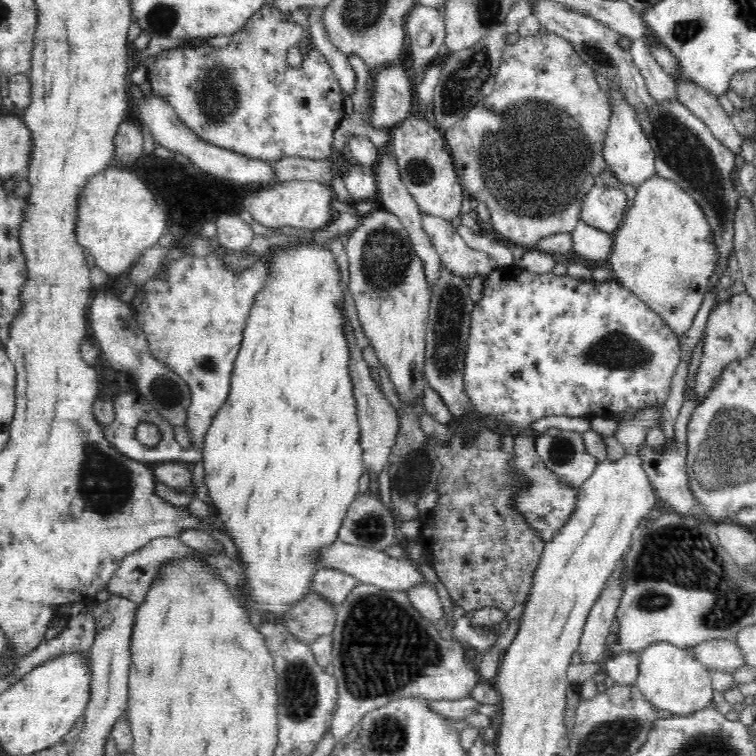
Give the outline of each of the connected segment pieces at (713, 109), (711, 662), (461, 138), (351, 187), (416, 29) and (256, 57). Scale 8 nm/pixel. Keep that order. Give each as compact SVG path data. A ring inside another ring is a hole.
M675 78L673 80L678 91L679 102L688 109L692 116L701 120L709 133L734 155L736 167L742 167L745 164L744 156L742 156L745 136L737 131L731 117L724 111L718 99L695 84L687 84L685 80L679 82Z
M734 639L704 642L691 649L695 658L710 672L734 673L747 659Z
M548 30L522 36L515 44L505 45L496 80L494 80L492 85L492 92L485 96L476 108L470 109L468 114L459 123L456 123L456 126L446 130L444 133L445 142L451 154L459 184L463 190L470 193L472 198L474 197L478 202L481 201L488 206L494 229L498 231L498 234L502 235L503 239L507 239L513 245L533 249L546 236L562 234L562 232L572 233L580 222L581 208L587 198L587 194L599 182L602 172L606 170L607 163L603 157L603 146L607 136L609 110L609 102L607 102L601 80L592 68L583 62L574 45L568 39Z
M353 164L346 173L344 182L350 195L350 201L378 201L379 185L374 171L372 172L369 169L360 167L360 165Z
M417 4L410 10L405 26L410 37L410 64L415 71L415 87L424 78L425 67L438 57L445 41L445 16L437 8Z
M265 4L240 32L232 35L232 44L218 48L204 44L164 49L147 70L147 78L154 93L168 99L183 124L212 146L270 163L282 161L282 158L322 160L338 155L332 149L332 141L343 119L344 96L326 57L316 48L310 49L306 38L308 31L294 22L290 13ZM292 46L300 47L303 52L303 60L298 67L287 62L288 50Z

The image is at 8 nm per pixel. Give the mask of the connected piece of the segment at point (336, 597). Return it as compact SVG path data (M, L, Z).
M322 567L314 576L312 592L322 595L324 599L332 601L336 607L361 582L356 577L334 567Z

